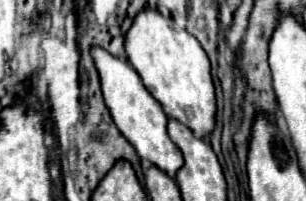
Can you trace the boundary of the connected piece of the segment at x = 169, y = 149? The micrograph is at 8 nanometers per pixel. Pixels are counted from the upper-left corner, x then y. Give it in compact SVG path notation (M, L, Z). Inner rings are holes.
M91 48L91 54L95 60L97 72L99 72L105 104L111 110L111 116L113 116L119 132L135 146L141 160L157 166L159 170L163 170L165 174L175 178L177 170L183 166L183 154L179 152L179 148L175 148L173 140L167 134L169 116L165 114L163 106L149 94L149 90L143 86L139 74L135 72L135 68L129 62L125 62L121 58L113 58L103 48Z

